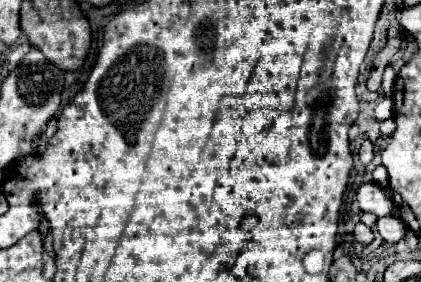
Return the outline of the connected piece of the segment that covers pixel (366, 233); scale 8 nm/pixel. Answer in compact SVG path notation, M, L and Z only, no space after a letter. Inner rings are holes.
M358 222L358 224L354 226L354 240L360 242L360 244L370 244L370 242L374 240L374 232L372 232L366 224Z

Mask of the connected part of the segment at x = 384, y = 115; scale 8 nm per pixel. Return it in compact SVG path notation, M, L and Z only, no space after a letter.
M382 98L380 102L378 102L378 106L376 106L376 112L374 112L374 116L376 116L376 120L378 122L382 122L382 120L388 120L388 118L392 118L392 100L390 98Z

